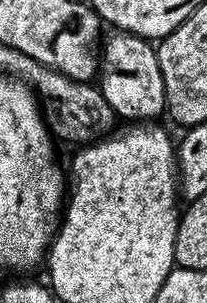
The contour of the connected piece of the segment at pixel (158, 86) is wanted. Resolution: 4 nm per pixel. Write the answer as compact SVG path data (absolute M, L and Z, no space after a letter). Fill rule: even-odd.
M121 31L111 32L111 37L100 45L100 88L104 99L108 99L108 107L119 118L127 117L130 123L139 119L158 119L166 113L166 96L164 95L164 75L160 75L157 48L147 38L137 37L131 33Z

